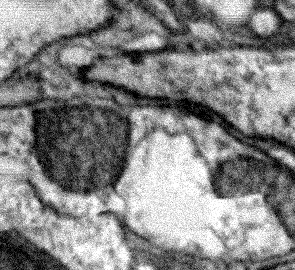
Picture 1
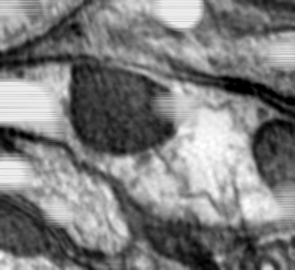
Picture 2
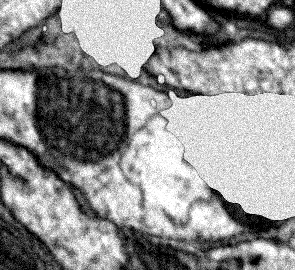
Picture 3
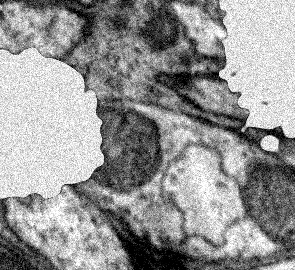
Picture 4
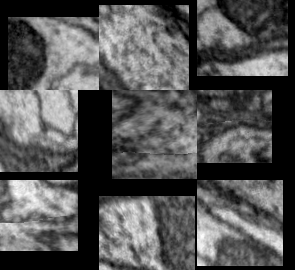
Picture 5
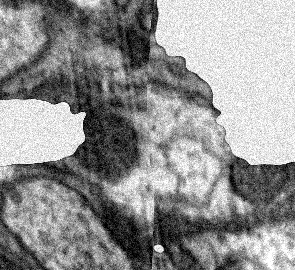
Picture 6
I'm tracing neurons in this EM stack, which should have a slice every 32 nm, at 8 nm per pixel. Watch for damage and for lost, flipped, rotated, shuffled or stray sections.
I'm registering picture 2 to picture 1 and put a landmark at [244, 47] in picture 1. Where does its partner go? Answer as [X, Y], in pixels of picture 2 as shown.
[293, 29]

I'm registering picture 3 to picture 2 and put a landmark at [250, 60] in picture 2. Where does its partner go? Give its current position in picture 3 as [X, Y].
[212, 73]

